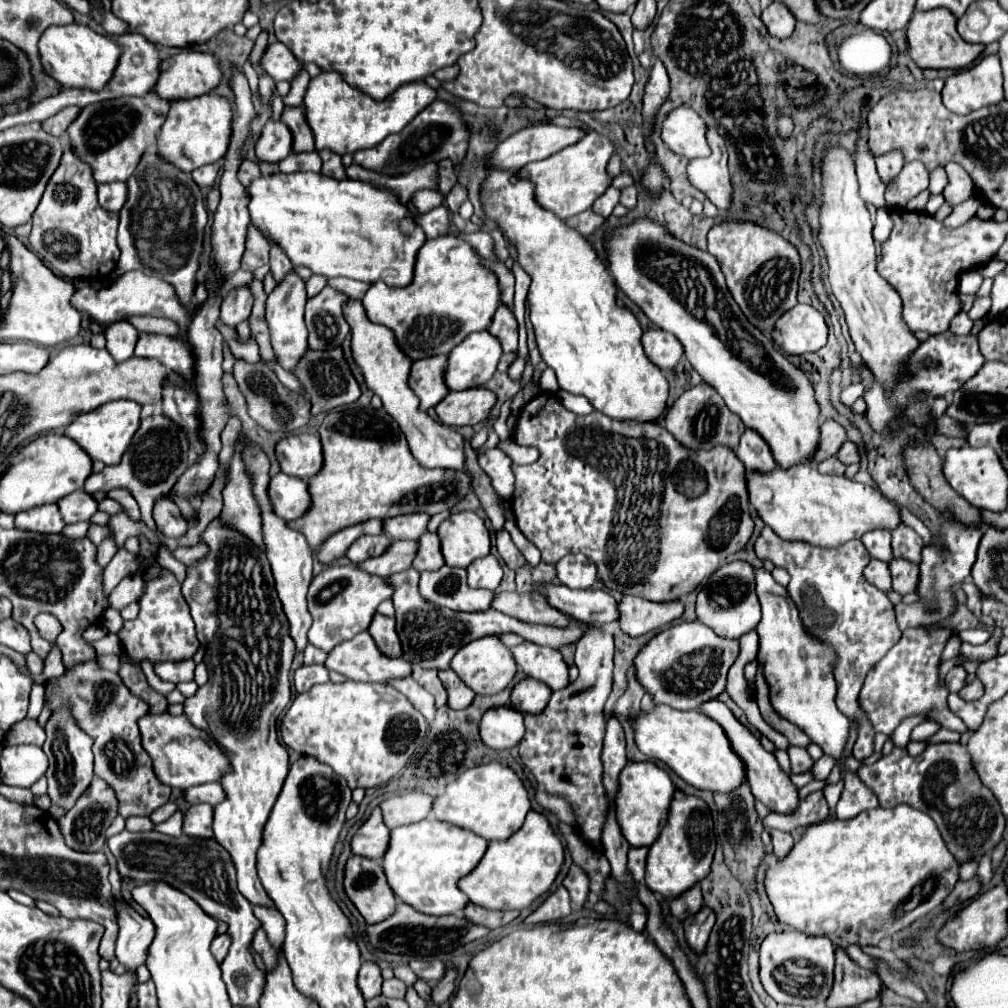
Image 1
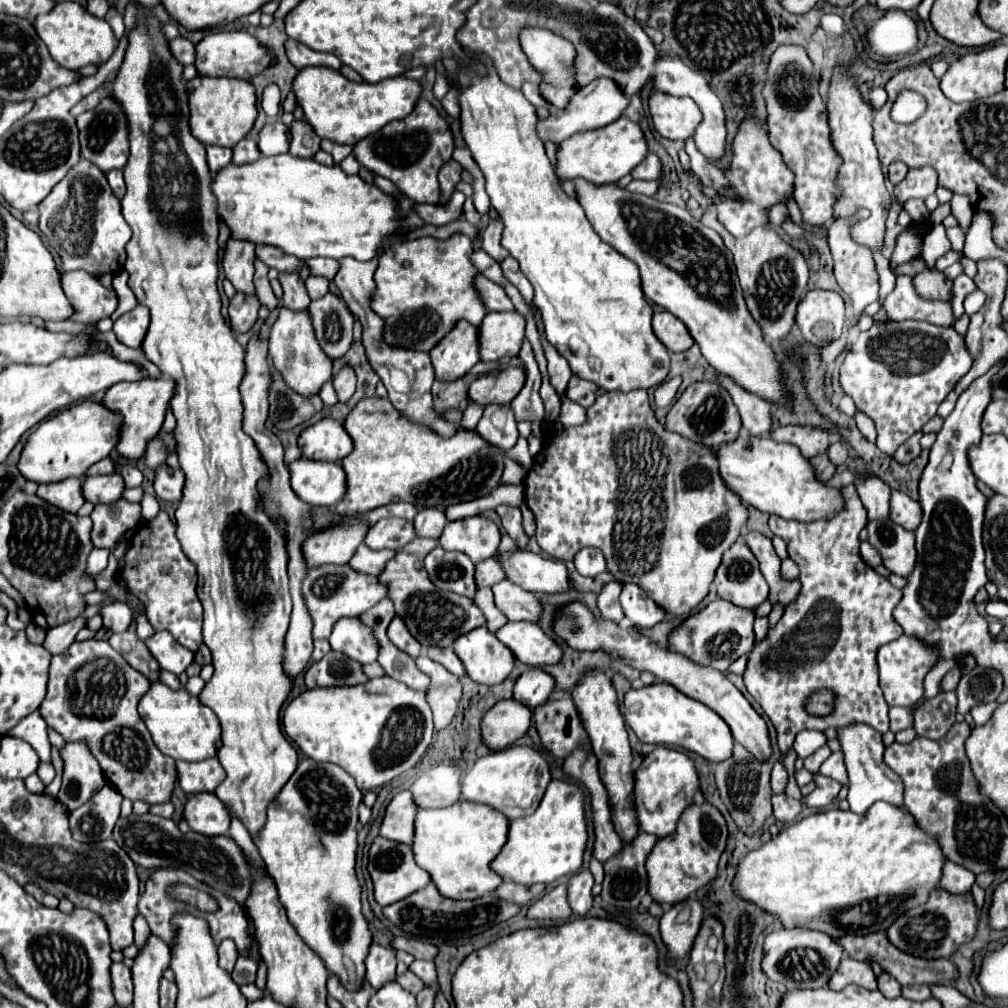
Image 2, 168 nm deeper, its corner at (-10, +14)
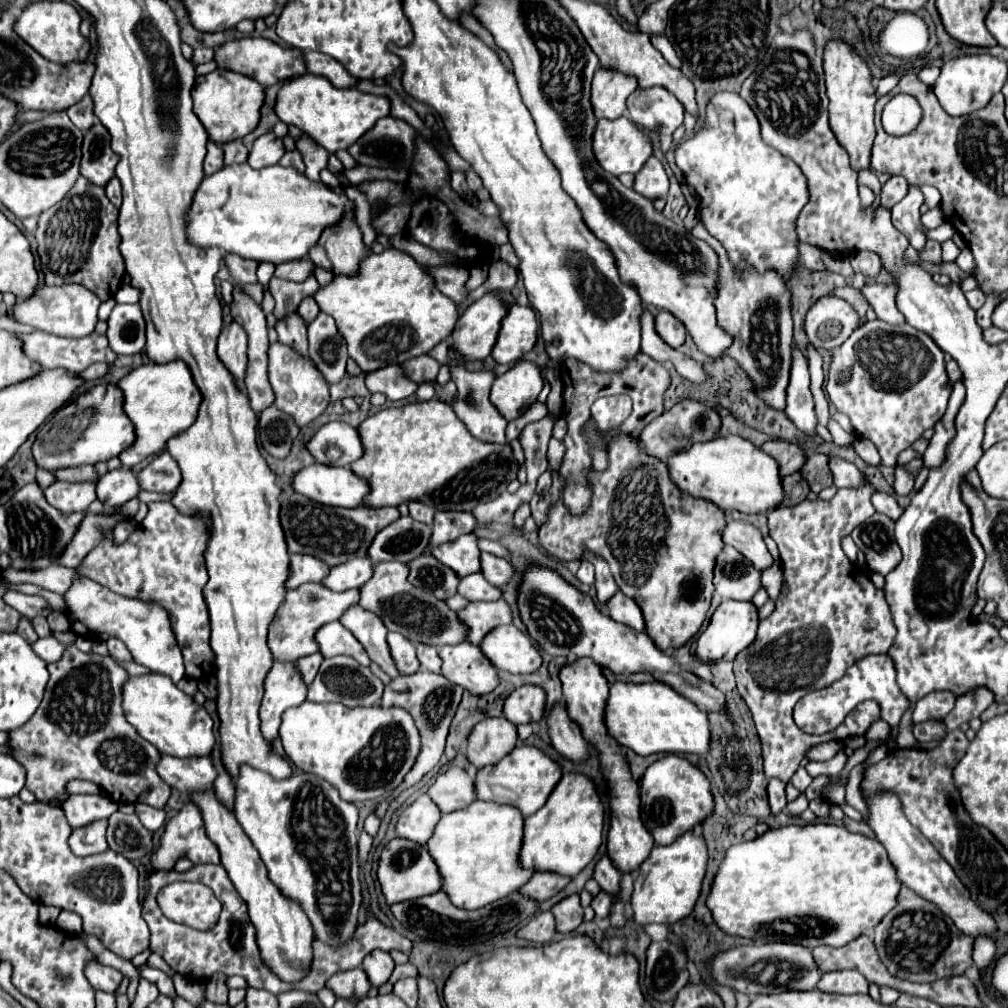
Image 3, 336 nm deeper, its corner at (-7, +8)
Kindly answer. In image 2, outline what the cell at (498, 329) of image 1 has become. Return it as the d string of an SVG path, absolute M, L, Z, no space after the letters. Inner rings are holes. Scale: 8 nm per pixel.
M478 274L476 276L476 282L472 282L472 286L480 294L480 300L482 300L482 304L484 304L486 310L504 312L504 310L512 310L514 308L512 302L510 302L510 298L508 298L508 294L504 292L504 288L498 286L498 284L494 284L486 276Z

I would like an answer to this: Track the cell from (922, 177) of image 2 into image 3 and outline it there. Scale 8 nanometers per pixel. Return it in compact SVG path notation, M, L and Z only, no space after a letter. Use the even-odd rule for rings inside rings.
M909 186L907 196L891 208L893 226L899 232L903 232L907 236L909 244L919 252L925 248L925 236L921 234L921 220L919 220L919 216L921 216L919 208L921 208L923 202L925 202L925 198L923 198L921 188Z

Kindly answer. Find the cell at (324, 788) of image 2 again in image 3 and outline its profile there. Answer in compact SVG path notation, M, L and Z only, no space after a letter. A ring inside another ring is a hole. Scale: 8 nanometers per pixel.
M241 766L241 774L235 780L235 818L243 826L245 834L257 848L263 864L267 866L271 882L289 898L301 904L307 914L315 938L325 940L331 948L339 948L345 940L353 938L357 930L357 912L363 902L363 886L359 880L359 860L357 860L357 806L339 798L337 788L327 780L313 776L311 772L297 772L287 780L273 780L269 774ZM323 896L337 898L341 912L321 912L319 900Z

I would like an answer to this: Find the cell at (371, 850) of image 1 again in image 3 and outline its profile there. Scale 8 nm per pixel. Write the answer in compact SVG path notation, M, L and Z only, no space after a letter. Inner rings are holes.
M421 794L409 808L405 808L395 824L395 834L415 844L425 844L441 818L441 810L429 800L427 794Z

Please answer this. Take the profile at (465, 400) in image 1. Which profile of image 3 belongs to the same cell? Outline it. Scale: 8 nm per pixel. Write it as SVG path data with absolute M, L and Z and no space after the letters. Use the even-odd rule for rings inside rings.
M521 360L517 366L495 378L489 400L493 400L493 406L507 420L513 420L537 400L541 388L541 368L533 362Z

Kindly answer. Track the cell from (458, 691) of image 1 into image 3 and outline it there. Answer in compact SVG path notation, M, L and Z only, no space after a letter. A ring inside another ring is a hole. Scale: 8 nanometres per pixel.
M419 644L419 646L417 646L417 658L419 658L423 670L437 672L437 674L441 672L441 658L439 658L437 648L431 648L431 646L425 646L425 644Z

